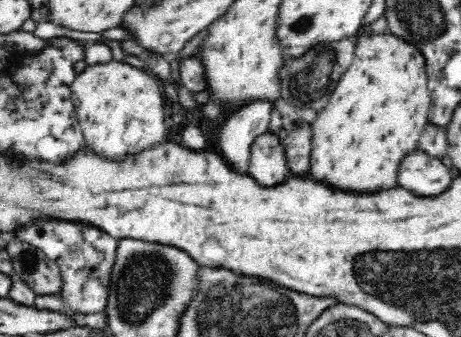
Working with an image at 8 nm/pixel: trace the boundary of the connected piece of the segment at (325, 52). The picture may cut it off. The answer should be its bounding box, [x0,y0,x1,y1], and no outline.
[281,38,355,112]

